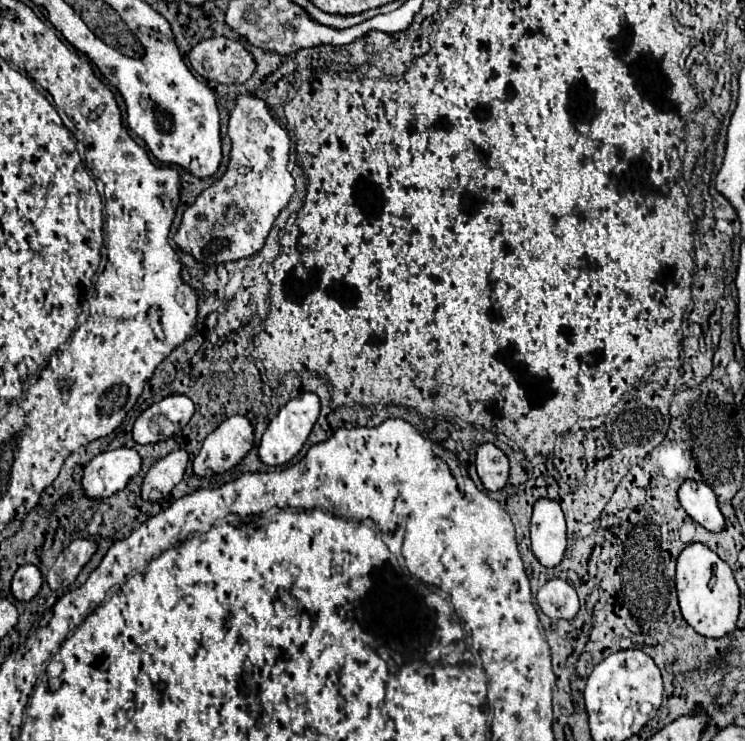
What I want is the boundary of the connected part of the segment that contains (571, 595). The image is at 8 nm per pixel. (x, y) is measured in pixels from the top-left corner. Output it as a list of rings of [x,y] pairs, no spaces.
[[[560,578],[548,580],[536,594],[540,610],[552,620],[572,620],[580,610],[580,600],[572,584]]]

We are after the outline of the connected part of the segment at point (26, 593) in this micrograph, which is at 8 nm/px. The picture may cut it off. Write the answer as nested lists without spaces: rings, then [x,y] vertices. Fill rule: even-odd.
[[[34,564],[20,566],[12,578],[12,594],[18,600],[32,600],[42,586],[42,574]]]

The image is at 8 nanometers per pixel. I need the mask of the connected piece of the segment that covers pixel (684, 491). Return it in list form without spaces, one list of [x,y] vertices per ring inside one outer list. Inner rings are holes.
[[[686,480],[678,488],[678,502],[686,510],[686,514],[696,520],[700,526],[704,526],[710,532],[722,532],[724,530],[724,516],[718,508],[716,496],[712,488],[704,482]]]

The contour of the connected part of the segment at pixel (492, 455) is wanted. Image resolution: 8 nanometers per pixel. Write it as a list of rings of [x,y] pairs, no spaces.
[[[482,444],[476,452],[476,470],[486,490],[500,490],[508,480],[508,458],[494,444]]]

